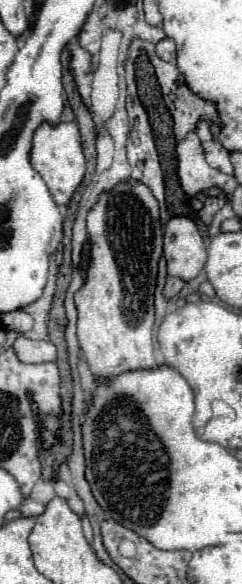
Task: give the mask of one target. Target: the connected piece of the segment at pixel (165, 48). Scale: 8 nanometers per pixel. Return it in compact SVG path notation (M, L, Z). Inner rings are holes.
M163 38L161 42L157 42L157 56L161 60L171 60L177 56L177 44L171 38Z

